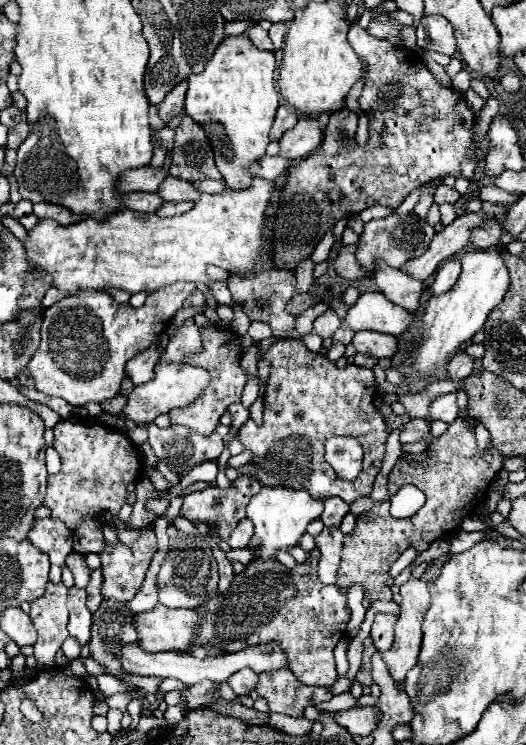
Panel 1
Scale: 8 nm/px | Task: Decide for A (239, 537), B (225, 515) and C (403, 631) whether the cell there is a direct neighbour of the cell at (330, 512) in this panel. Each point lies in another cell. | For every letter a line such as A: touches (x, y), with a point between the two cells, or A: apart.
A: apart
B: apart
C: apart

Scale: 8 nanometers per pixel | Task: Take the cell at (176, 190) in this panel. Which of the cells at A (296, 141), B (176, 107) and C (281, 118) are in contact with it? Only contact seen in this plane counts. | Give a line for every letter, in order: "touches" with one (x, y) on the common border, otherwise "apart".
A: apart
B: apart
C: apart

